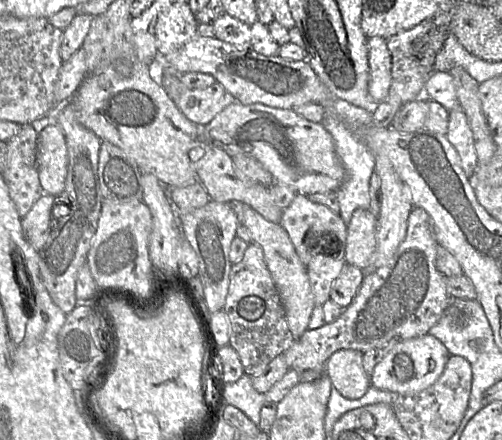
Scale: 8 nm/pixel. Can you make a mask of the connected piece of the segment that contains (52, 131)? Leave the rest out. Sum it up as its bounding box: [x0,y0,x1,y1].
[37,122,68,195]

